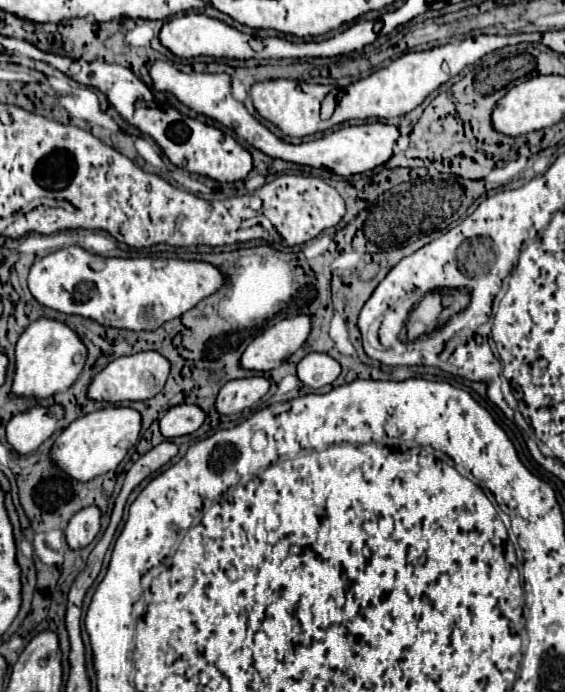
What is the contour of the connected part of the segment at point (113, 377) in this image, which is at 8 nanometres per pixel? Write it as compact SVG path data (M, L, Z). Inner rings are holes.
M154 350L138 352L134 356L122 356L122 358L112 360L102 372L96 374L86 394L90 400L110 402L110 404L118 404L126 400L148 400L164 388L168 372L170 372L170 362Z

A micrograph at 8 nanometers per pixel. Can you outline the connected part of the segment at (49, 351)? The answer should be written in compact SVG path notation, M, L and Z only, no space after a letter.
M40 318L32 322L16 342L14 378L10 392L18 398L36 398L36 400L44 400L58 392L64 392L80 376L86 356L88 356L86 346L82 344L82 340L74 330L70 330L64 322Z

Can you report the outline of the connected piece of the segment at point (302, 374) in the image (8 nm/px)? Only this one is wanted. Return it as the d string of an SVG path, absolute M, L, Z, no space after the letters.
M310 352L298 362L298 378L304 386L322 388L332 384L340 374L340 364L328 354Z

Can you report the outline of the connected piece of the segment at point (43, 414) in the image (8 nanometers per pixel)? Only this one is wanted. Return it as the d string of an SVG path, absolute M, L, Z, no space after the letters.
M60 406L30 408L28 412L14 416L6 424L6 440L16 450L16 454L22 456L30 454L52 436L60 420L62 420Z

